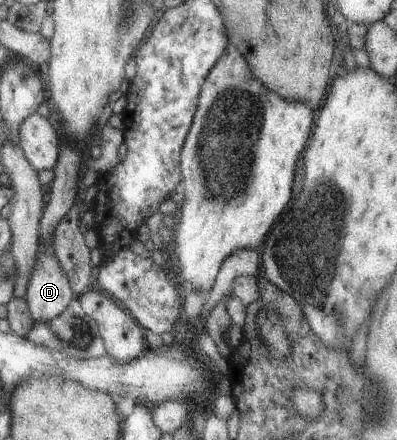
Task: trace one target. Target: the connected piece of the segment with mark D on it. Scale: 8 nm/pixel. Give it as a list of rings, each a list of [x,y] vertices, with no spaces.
[[[54,237],[50,241],[42,241],[40,239],[40,251],[38,251],[38,257],[36,257],[36,263],[34,263],[32,277],[30,277],[28,287],[26,287],[25,297],[33,320],[36,323],[48,323],[48,321],[52,321],[52,319],[58,317],[67,308],[67,305],[70,305],[70,301],[75,296],[72,287],[70,287],[66,272],[60,267],[60,263],[56,259]]]

